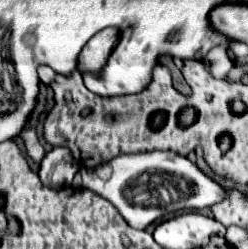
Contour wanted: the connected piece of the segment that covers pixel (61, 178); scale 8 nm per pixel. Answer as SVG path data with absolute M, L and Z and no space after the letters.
M55 147L43 157L39 177L43 185L59 189L59 187L71 185L71 179L77 169L79 169L79 163L73 159L71 151L65 147Z

